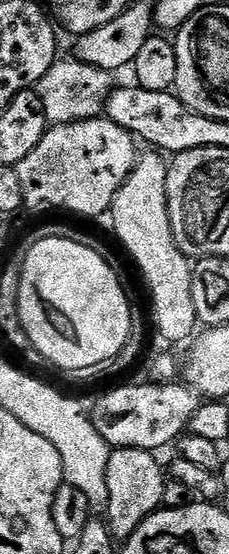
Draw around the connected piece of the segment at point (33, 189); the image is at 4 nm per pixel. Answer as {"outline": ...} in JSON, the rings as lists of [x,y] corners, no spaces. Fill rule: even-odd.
{"outline":[[[96,118],[90,120],[71,121],[70,124],[53,124],[48,132],[43,134],[43,138],[39,142],[39,146],[35,146],[35,150],[31,150],[31,154],[27,154],[27,158],[23,158],[23,162],[17,164],[16,170],[19,174],[19,182],[23,182],[23,198],[26,205],[32,204],[50,204],[53,208],[62,208],[65,212],[74,212],[77,218],[85,218],[81,216],[101,216],[110,211],[113,207],[113,199],[115,194],[123,186],[125,179],[131,174],[131,170],[137,164],[139,155],[138,141],[127,130],[123,130],[123,126],[119,126],[115,122],[111,122],[108,118]]]}

